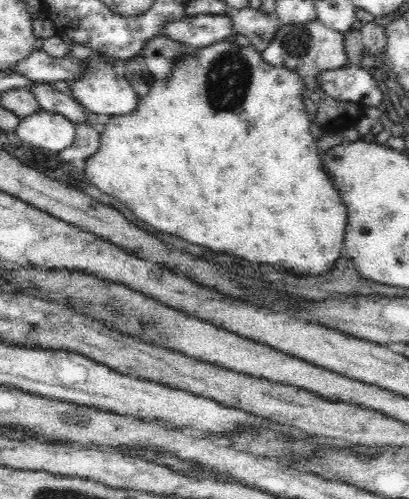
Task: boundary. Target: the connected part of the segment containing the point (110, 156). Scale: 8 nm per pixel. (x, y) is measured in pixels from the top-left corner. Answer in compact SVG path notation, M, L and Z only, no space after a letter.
M225 39L217 41L209 47L197 49L191 55L179 57L181 63L179 67L173 69L173 75L167 79L167 85L163 81L157 81L155 77L147 77L149 93L145 97L139 97L139 103L135 107L135 113L131 115L113 115L109 123L105 125L105 131L101 133L101 145L95 155L91 155L83 169L87 175L87 181L99 187L103 193L109 193L111 197L119 199L127 209L133 211L133 217L139 225L151 229L151 231L163 231L177 235L193 245L205 245L211 251L225 251L237 257L243 257L247 261L259 261L259 263L269 263L269 265L279 265L279 269L285 269L283 273L291 275L321 275L329 269L333 269L335 261L343 257L341 247L343 247L343 227L347 219L347 211L341 199L341 193L333 189L329 177L323 171L323 159L319 157L317 149L317 133L311 127L311 119L305 111L303 105L303 91L305 85L301 77L295 71L287 71L283 67L275 67L263 61L261 51L255 49L255 45L245 43L241 39Z

